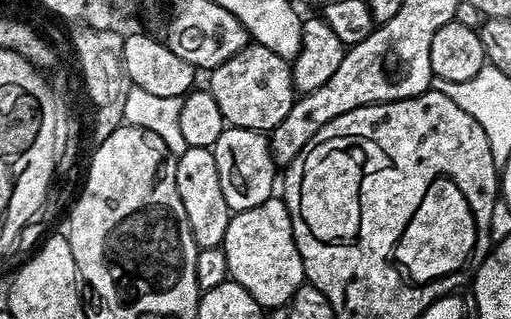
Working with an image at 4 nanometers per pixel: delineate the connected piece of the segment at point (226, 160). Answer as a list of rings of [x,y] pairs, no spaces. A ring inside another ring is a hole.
[[[226,126],[211,150],[215,169],[219,169],[219,186],[223,189],[230,212],[255,209],[255,205],[263,205],[263,201],[274,198],[273,182],[276,179],[278,182],[279,171],[273,162],[268,138],[262,132]]]

